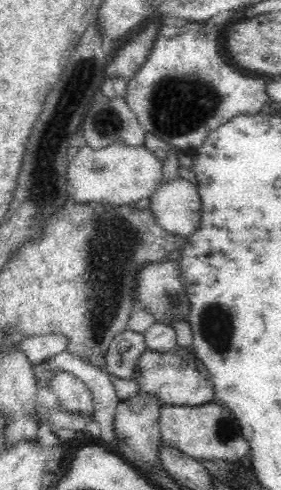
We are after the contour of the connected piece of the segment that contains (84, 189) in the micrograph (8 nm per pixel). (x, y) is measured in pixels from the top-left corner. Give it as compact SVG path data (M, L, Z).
M88 144L68 161L67 178L70 199L77 204L134 207L140 200L148 200L162 180L163 167L147 148L130 148L114 144L92 150Z

